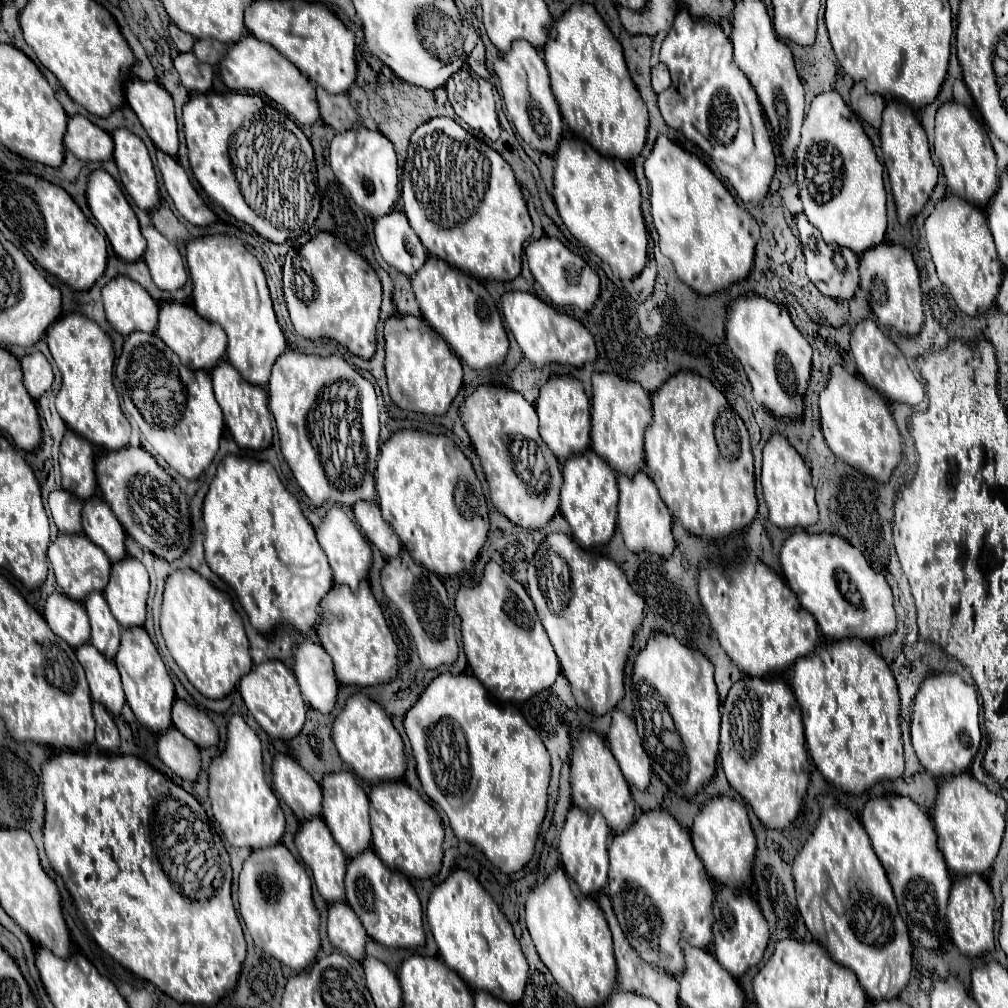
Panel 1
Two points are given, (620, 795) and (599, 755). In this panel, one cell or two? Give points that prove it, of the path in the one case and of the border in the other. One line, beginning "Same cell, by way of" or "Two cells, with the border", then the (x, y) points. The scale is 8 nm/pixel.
Same cell, by way of (613, 790)

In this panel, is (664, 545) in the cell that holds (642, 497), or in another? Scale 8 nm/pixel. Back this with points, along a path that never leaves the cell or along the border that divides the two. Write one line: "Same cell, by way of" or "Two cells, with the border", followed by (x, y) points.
Same cell, by way of (653, 521)

